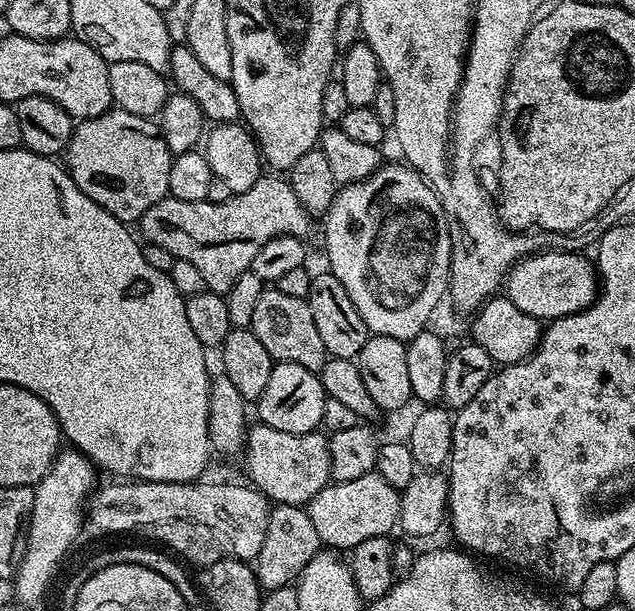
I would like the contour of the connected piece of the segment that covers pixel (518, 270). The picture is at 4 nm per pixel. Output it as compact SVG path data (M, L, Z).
M539 253L536 257L524 256L511 266L505 278L505 295L525 315L533 315L539 318L540 322L550 323L564 317L573 315L582 309L588 309L599 294L599 274L596 266L587 257L579 253Z

